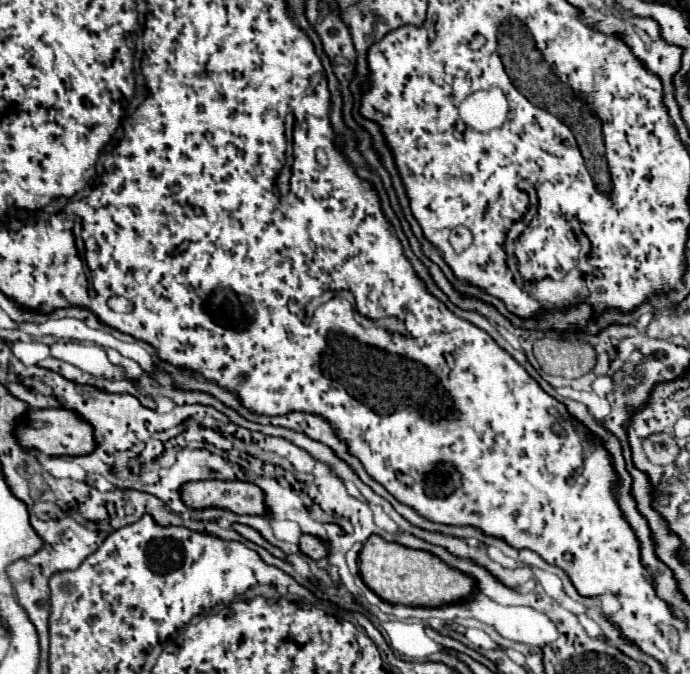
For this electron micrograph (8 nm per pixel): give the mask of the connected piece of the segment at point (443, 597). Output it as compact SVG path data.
M372 535L360 551L360 577L384 601L414 607L444 607L468 601L476 591L476 579L448 567L430 551L416 551L400 543L388 543L380 535Z

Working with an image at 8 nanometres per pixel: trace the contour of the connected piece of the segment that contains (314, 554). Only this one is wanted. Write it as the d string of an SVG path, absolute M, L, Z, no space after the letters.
M314 535L300 537L300 551L312 559L326 559L328 557L328 543Z

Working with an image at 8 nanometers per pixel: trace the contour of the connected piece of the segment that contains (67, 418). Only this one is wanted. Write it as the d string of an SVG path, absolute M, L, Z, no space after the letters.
M66 407L56 409L32 409L28 417L16 429L20 445L28 449L36 449L50 457L76 457L90 455L96 449L96 437L90 423L84 423L76 411L68 411Z

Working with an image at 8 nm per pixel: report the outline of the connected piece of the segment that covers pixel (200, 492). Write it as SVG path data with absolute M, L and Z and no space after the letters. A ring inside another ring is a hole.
M194 481L182 487L182 501L192 509L222 507L240 515L268 515L266 493L248 481Z

